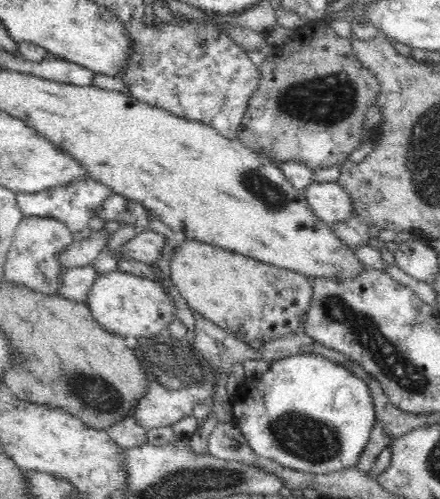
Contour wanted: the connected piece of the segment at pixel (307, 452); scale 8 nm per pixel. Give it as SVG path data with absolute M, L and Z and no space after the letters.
M313 354L274 360L261 378L237 388L232 406L234 423L258 456L312 474L356 467L377 419L368 383L343 365Z

